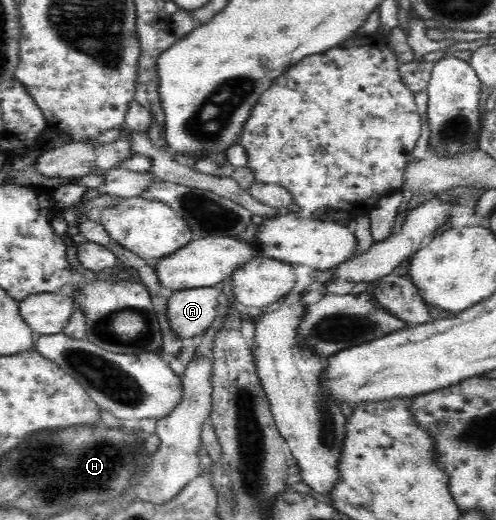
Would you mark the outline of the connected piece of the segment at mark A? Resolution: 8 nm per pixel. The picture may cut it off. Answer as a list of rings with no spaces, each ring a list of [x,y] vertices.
[[[218,286],[169,293],[167,316],[179,339],[188,343],[211,326],[218,315],[219,296],[221,296],[221,290]]]

